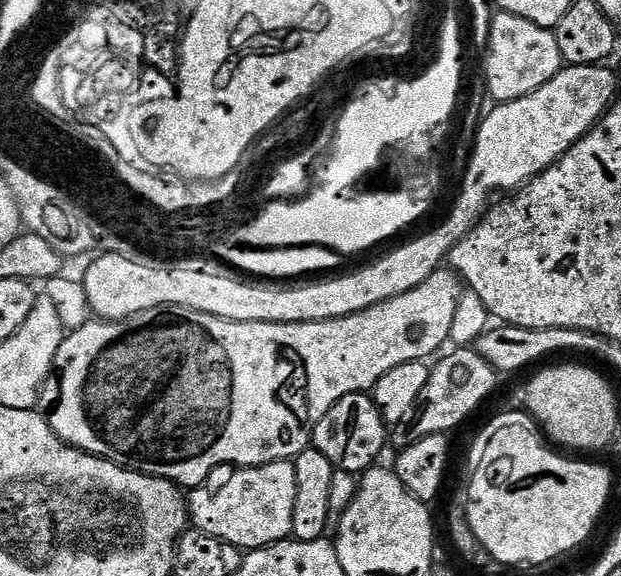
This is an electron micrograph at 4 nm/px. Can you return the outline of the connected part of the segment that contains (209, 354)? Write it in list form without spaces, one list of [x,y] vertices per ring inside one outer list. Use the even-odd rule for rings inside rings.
[[[439,268],[432,276],[428,276],[428,280],[424,280],[424,284],[408,292],[384,300],[367,310],[323,322],[297,322],[296,324],[233,322],[224,320],[220,316],[208,316],[204,312],[183,306],[148,308],[144,312],[136,312],[136,316],[128,316],[115,322],[91,320],[83,324],[79,330],[69,331],[62,339],[60,352],[56,352],[54,368],[40,391],[40,410],[45,414],[52,432],[56,432],[56,436],[60,436],[60,440],[64,440],[68,445],[94,454],[97,458],[106,458],[110,462],[115,462],[117,466],[125,466],[128,470],[138,470],[142,474],[167,478],[170,482],[175,482],[179,488],[203,485],[207,481],[206,477],[217,466],[245,468],[273,462],[289,462],[297,458],[300,452],[311,449],[316,424],[344,396],[373,391],[380,376],[392,372],[392,368],[400,368],[400,364],[429,359],[429,354],[437,355],[439,353],[437,350],[450,342],[452,320],[456,320],[456,308],[460,304],[463,293],[462,279],[449,268]]]

